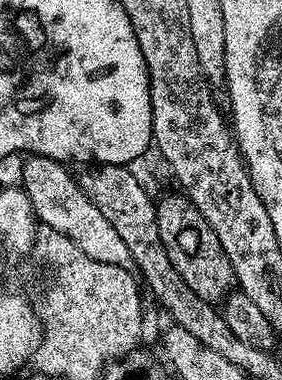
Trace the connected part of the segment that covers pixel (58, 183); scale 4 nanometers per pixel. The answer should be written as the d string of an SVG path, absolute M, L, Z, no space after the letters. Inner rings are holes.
M35 154L23 159L26 160L22 163L20 187L25 191L28 201L31 202L35 220L41 226L56 229L56 233L64 233L64 237L68 237L68 241L84 249L84 253L88 253L92 261L104 261L108 265L127 269L134 267L132 253L128 253L128 245L124 245L116 229L112 229L110 222L105 219L104 213L100 213L100 209L96 209L96 205L88 201L77 178L73 174L70 176L65 162L58 162Z

